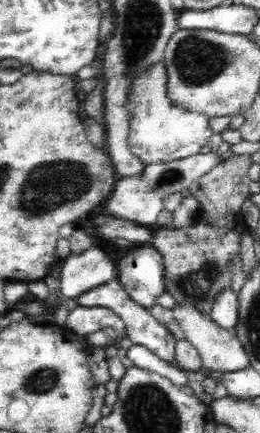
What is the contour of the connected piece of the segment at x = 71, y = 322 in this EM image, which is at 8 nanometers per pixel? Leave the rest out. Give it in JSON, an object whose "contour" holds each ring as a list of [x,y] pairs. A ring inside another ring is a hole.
{"contour":[[[74,306],[69,312],[66,325],[72,332],[81,336],[87,336],[105,327],[112,327],[117,333],[124,334],[120,315],[105,307]]]}

